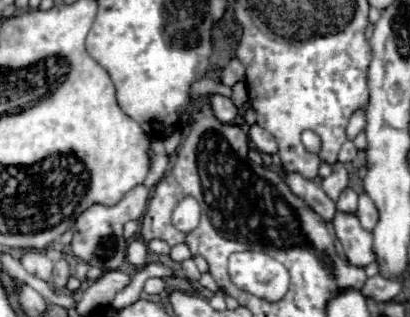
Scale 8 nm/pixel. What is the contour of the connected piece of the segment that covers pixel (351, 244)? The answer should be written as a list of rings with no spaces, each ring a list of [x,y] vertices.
[[[337,213],[333,219],[337,237],[345,249],[347,259],[355,267],[367,267],[369,263],[375,261],[373,255],[373,235],[367,233],[361,225],[357,215],[347,215],[347,213]]]

